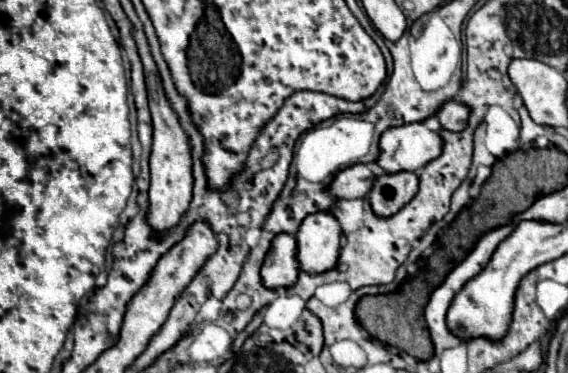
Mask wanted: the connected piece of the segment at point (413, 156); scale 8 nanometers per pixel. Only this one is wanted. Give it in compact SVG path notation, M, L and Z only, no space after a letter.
M424 122L388 128L380 138L380 158L376 160L388 174L400 170L420 170L442 154L442 138L428 130Z

